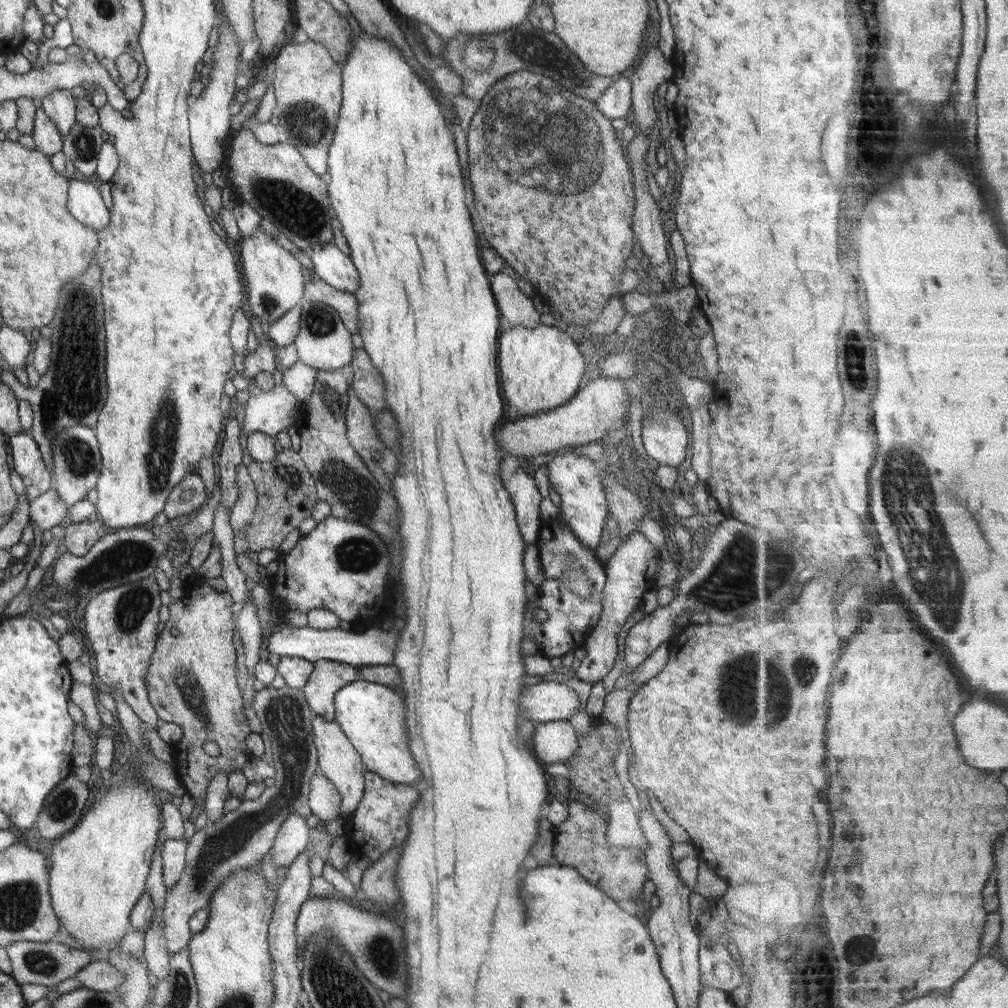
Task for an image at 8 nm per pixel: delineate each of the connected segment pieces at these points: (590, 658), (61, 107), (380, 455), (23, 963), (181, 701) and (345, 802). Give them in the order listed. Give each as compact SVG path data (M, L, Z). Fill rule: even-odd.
M639 531L631 533L618 544L604 566L606 581L601 593L600 619L585 639L583 644L586 648L585 656L575 663L574 677L593 685L609 674L617 656L617 634L621 632L623 624L627 622L627 618L633 614L633 611L641 607L643 594L655 588L654 580L659 560L659 550L655 550L655 545Z
M57 89L45 95L41 99L41 110L44 110L44 115L54 124L62 139L76 122L74 98L67 89Z
M351 381L347 387L348 402L346 406L347 430L345 436L353 451L365 464L367 470L379 483L379 486L389 493L391 483L399 462L394 449L385 447L377 438L373 428L373 414L357 397L352 389Z
M19 940L5 947L5 952L7 952L11 965L9 976L13 978L18 987L23 984L35 984L55 988L60 982L72 978L77 971L87 966L91 959L86 950L75 950L75 948L69 948L53 940L45 943Z
M195 577L189 578L183 586L182 597L168 604L169 617L151 655L150 667L146 674L146 687L148 701L159 722L177 724L181 729L179 740L172 745L174 752L172 760L180 776L183 791L191 796L195 804L204 798L206 786L217 772L225 770L227 775L230 772L240 772L243 763L251 756L245 745L245 738L251 734L251 731L244 715L245 701L241 699L242 695L235 681L235 663L238 659L231 641L235 633L234 616L231 611L232 598L226 590L217 592L205 581L196 581ZM171 628L179 630L179 635L172 636ZM209 741L217 744L219 748L217 757L209 756L201 749L201 744Z
M316 716L312 720L313 742L318 754L317 764L321 774L336 788L341 795L338 808L340 817L344 818L355 810L361 800L364 791L365 766L360 759L359 753L351 746L341 727L333 720L328 721L323 717Z

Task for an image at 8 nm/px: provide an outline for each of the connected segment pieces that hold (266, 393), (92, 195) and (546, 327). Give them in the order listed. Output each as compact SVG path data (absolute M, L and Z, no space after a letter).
M248 383L246 390L249 397L242 422L244 435L257 432L275 438L281 430L291 426L291 420L297 418L300 404L282 383L267 390Z
M68 179L66 207L77 222L90 230L103 231L109 225L110 212L102 201L99 189L90 182Z
M543 320L535 328L516 326L497 337L496 363L501 396L519 414L533 416L565 404L577 391L585 364L569 331Z

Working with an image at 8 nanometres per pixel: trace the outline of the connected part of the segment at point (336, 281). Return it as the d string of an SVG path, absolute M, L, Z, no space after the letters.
M321 244L309 252L314 276L339 292L355 294L359 288L359 276L353 263L335 245Z

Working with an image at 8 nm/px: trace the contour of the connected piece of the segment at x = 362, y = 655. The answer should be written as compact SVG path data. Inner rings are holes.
M285 622L275 625L268 637L267 652L279 657L297 657L314 663L318 660L339 661L351 666L391 665L398 641L396 633L374 628L366 628L362 633L339 628L315 630L310 626L291 627Z

